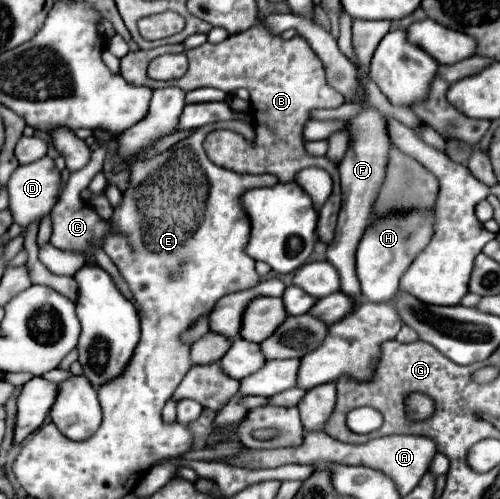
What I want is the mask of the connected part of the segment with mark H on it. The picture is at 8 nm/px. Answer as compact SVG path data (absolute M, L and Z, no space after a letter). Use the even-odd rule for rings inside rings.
M434 210L408 212L406 216L384 216L368 224L358 250L356 250L356 274L362 286L362 296L368 302L388 302L398 292L398 282L408 270L412 260L428 246L434 232Z

